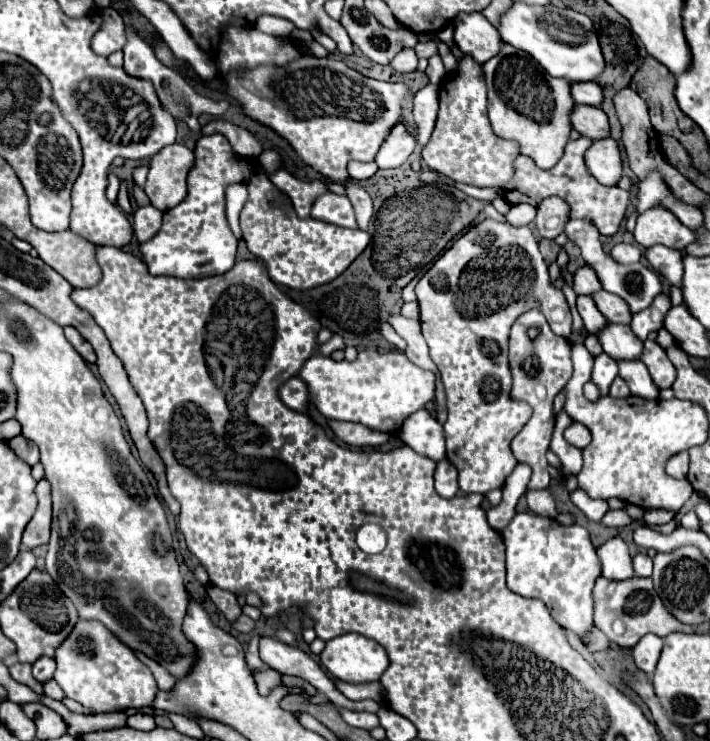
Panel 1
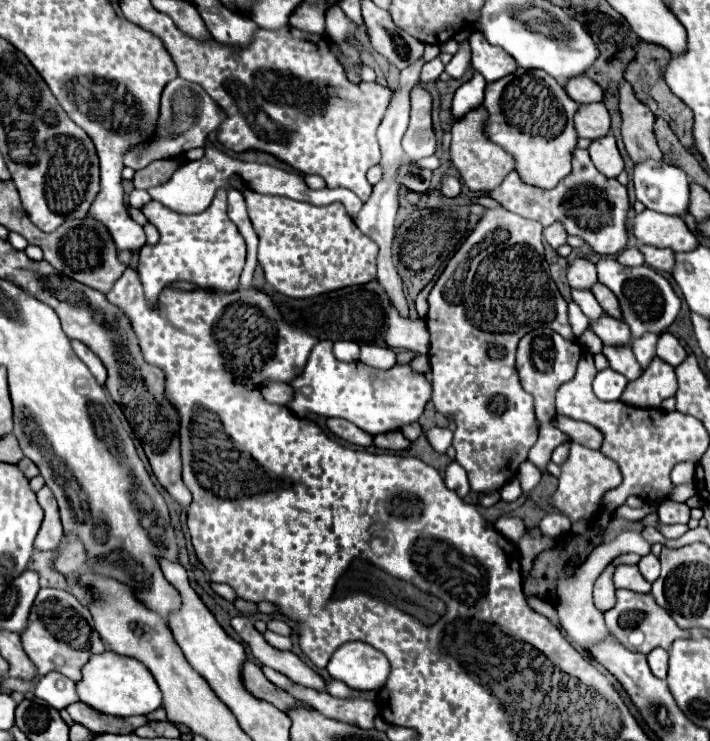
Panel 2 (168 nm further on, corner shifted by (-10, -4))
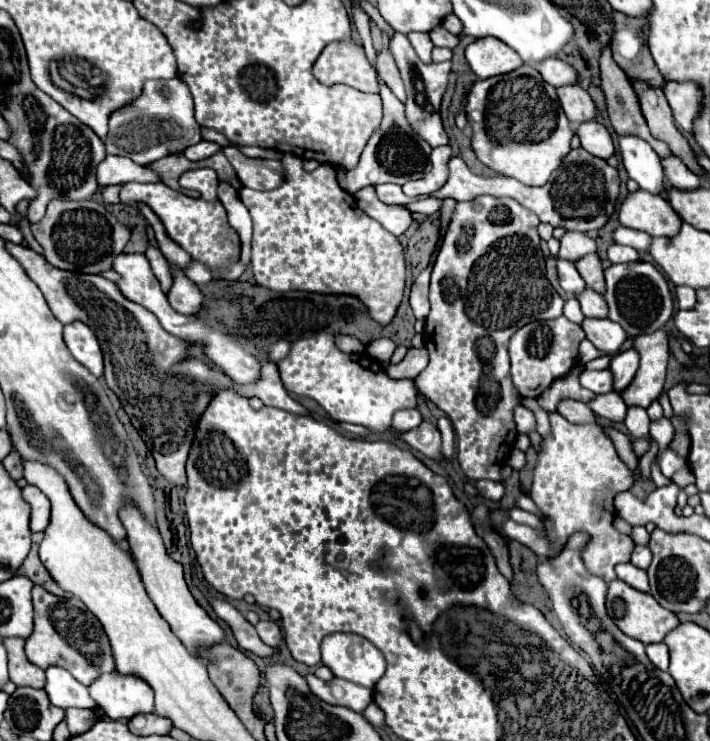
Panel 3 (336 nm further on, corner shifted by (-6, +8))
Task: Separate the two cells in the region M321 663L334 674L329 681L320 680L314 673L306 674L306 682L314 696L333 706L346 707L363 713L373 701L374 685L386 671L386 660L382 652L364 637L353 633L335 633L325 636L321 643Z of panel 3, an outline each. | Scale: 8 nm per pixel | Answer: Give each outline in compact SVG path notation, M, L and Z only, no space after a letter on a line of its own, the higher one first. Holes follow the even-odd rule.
M328 634L321 643L321 658L335 677L370 689L386 671L382 652L358 634Z
M312 673L306 674L305 679L314 696L317 696L317 698L320 698L320 700L323 700L327 704L333 704L333 706L346 707L356 713L363 713L373 701L373 689L361 686L361 684L349 682L343 678L334 677L332 680L325 681L320 680L320 678Z

